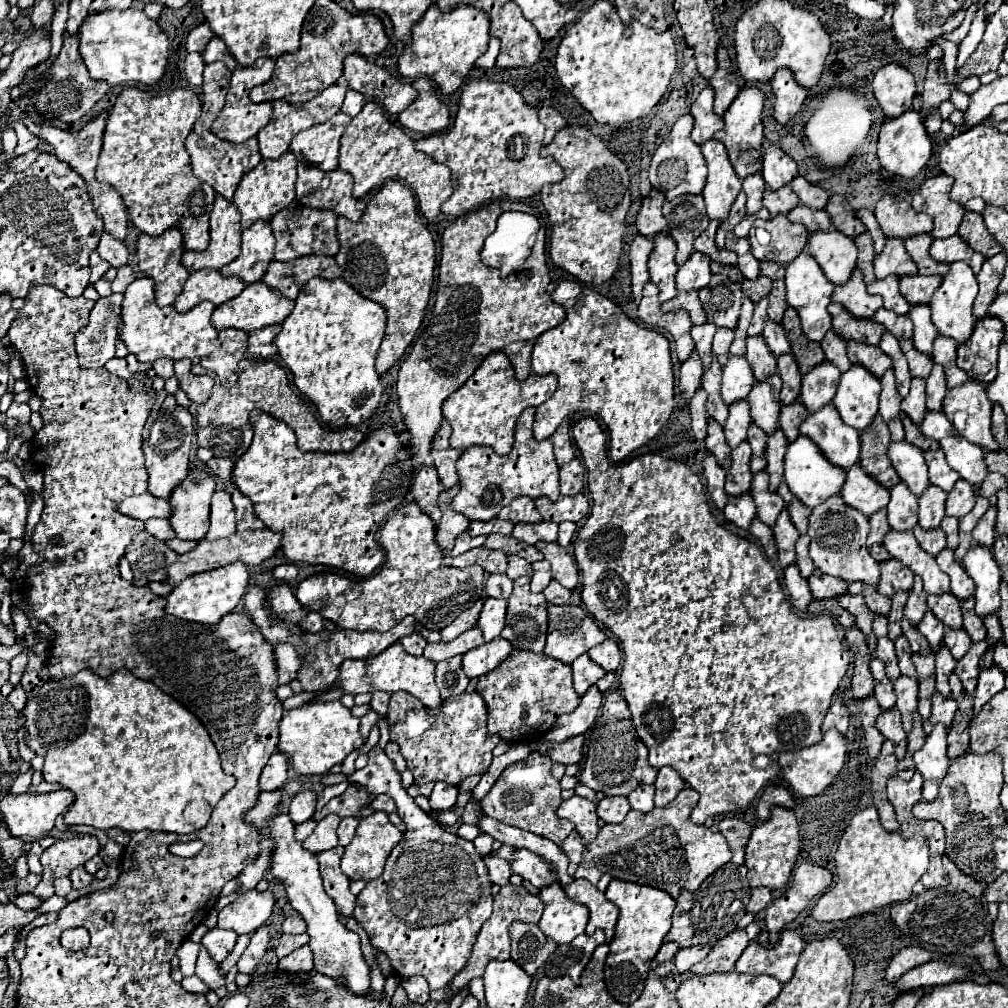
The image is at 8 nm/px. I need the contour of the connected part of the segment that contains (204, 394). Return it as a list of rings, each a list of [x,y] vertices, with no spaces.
[[[180,359],[174,363],[174,371],[176,371],[176,377],[178,377],[178,383],[180,387],[184,389],[184,393],[188,395],[188,399],[192,403],[206,403],[210,393],[212,393],[212,387],[214,387],[214,379],[208,377],[208,375],[194,375],[190,371],[192,363],[190,359]]]

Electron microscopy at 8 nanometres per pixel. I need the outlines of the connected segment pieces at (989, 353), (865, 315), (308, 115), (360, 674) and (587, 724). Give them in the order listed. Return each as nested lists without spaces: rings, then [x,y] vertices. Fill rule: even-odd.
[[[996,317],[980,319],[974,327],[972,337],[958,347],[958,367],[964,369],[970,379],[988,385],[998,375],[996,363],[1002,339],[1002,321]]]
[[[854,269],[852,277],[846,285],[834,287],[832,301],[844,305],[846,311],[856,319],[872,319],[874,313],[882,307],[882,297],[870,295],[866,291],[866,283],[858,269]]]
[[[332,85],[328,89],[324,89],[320,95],[316,95],[312,101],[300,105],[300,107],[294,107],[286,101],[274,101],[272,107],[274,107],[274,115],[270,119],[270,123],[258,131],[258,145],[260,145],[260,155],[264,159],[278,159],[280,155],[284,155],[290,147],[290,141],[296,133],[304,131],[304,129],[310,129],[312,125],[318,125],[318,123],[326,123],[330,117],[334,117],[340,107],[342,107],[342,101],[344,101],[344,93],[346,89],[340,87],[340,85]]]
[[[400,643],[390,645],[386,651],[370,659],[346,659],[340,667],[336,687],[342,687],[346,693],[352,693],[352,695],[374,693],[374,691],[388,691],[388,693],[406,691],[416,699],[420,699],[428,709],[436,709],[442,705],[440,691],[434,683],[434,661],[426,657],[408,655]]]
[[[592,685],[588,689],[588,693],[582,697],[576,711],[558,717],[556,725],[548,731],[546,739],[554,741],[554,743],[562,743],[570,737],[584,735],[594,725],[594,721],[598,719],[600,707],[602,707],[602,693],[598,691],[596,685]]]

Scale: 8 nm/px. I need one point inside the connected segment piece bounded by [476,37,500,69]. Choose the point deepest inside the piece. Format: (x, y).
(487, 60)

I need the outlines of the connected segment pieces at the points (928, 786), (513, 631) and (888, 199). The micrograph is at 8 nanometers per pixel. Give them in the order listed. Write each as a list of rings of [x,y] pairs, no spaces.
[[[934,725],[934,731],[926,737],[926,745],[914,753],[914,763],[918,773],[924,777],[924,801],[934,801],[934,797],[938,797],[940,781],[946,777],[946,769],[950,767],[944,725]]]
[[[520,577],[514,581],[514,591],[508,599],[506,627],[502,637],[510,641],[516,649],[544,651],[548,613],[544,595],[534,595],[530,591],[530,577]]]
[[[884,195],[878,201],[874,215],[886,237],[908,239],[920,233],[932,233],[934,229],[928,215],[916,213],[908,201],[892,195]]]

